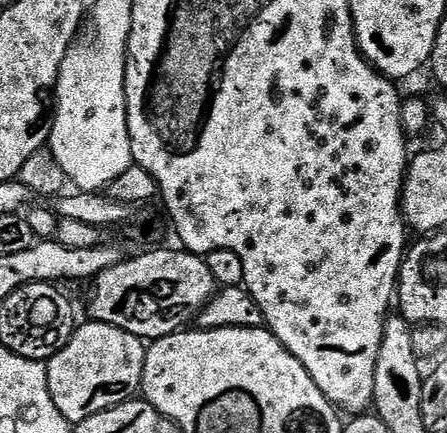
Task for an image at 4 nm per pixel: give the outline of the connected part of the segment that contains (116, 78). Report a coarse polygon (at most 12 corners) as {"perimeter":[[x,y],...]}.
{"perimeter":[[81,29],[47,147],[82,192],[134,162],[126,51]]}

